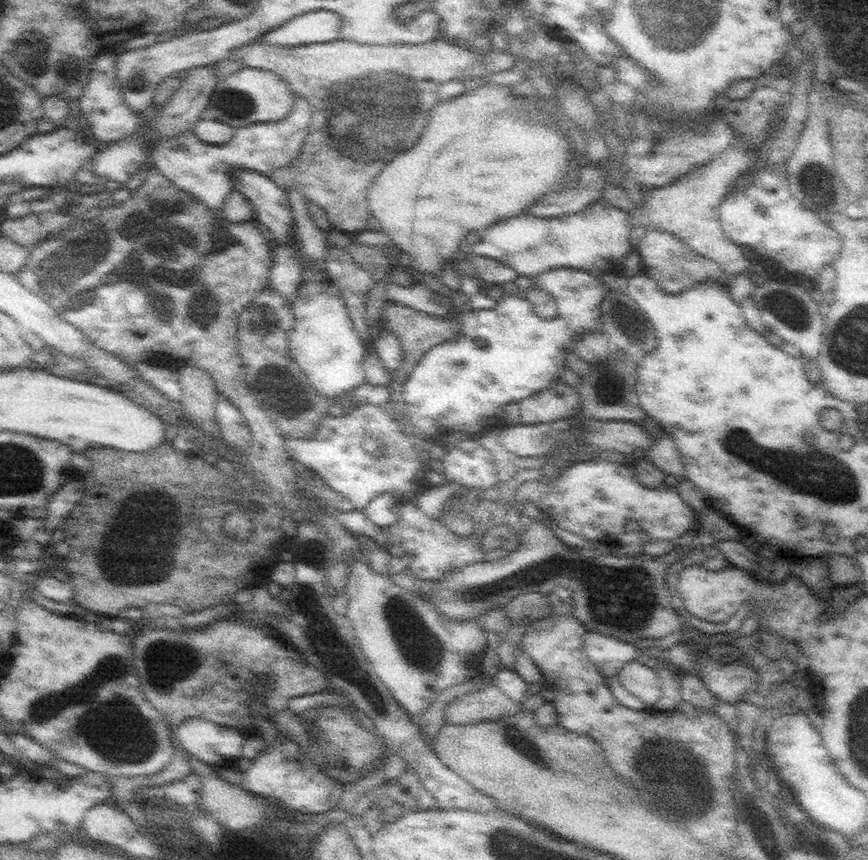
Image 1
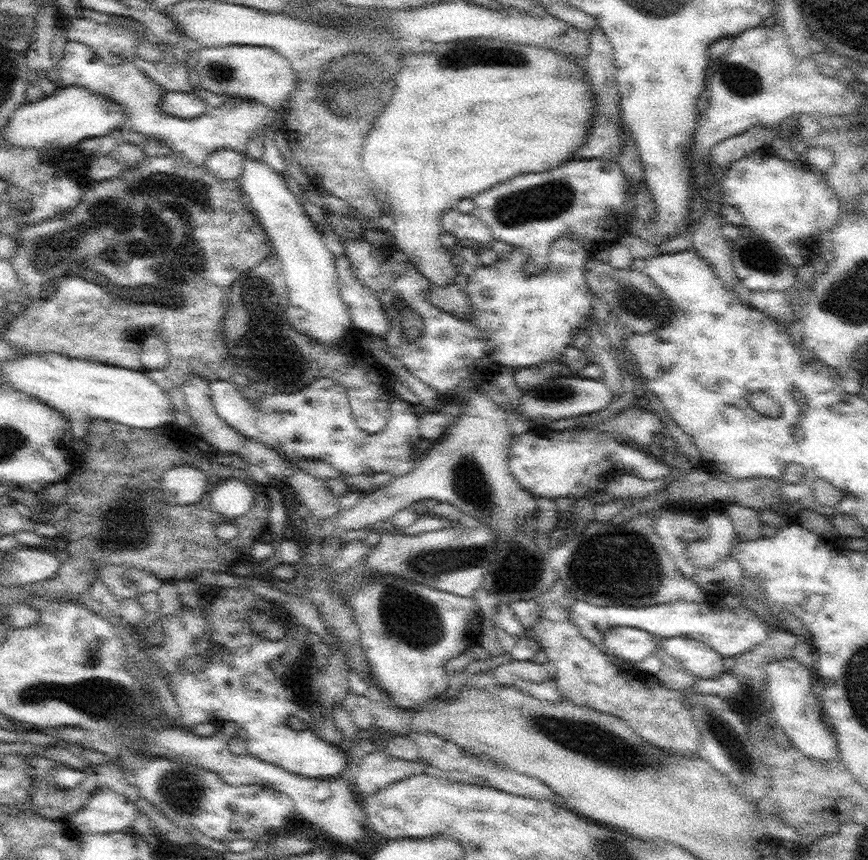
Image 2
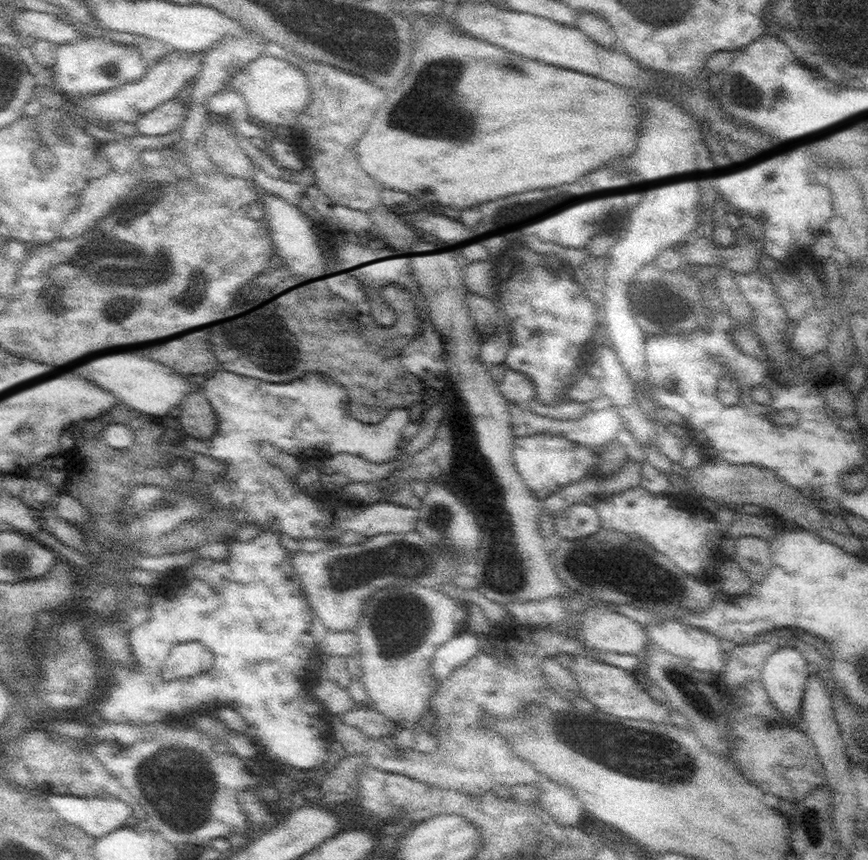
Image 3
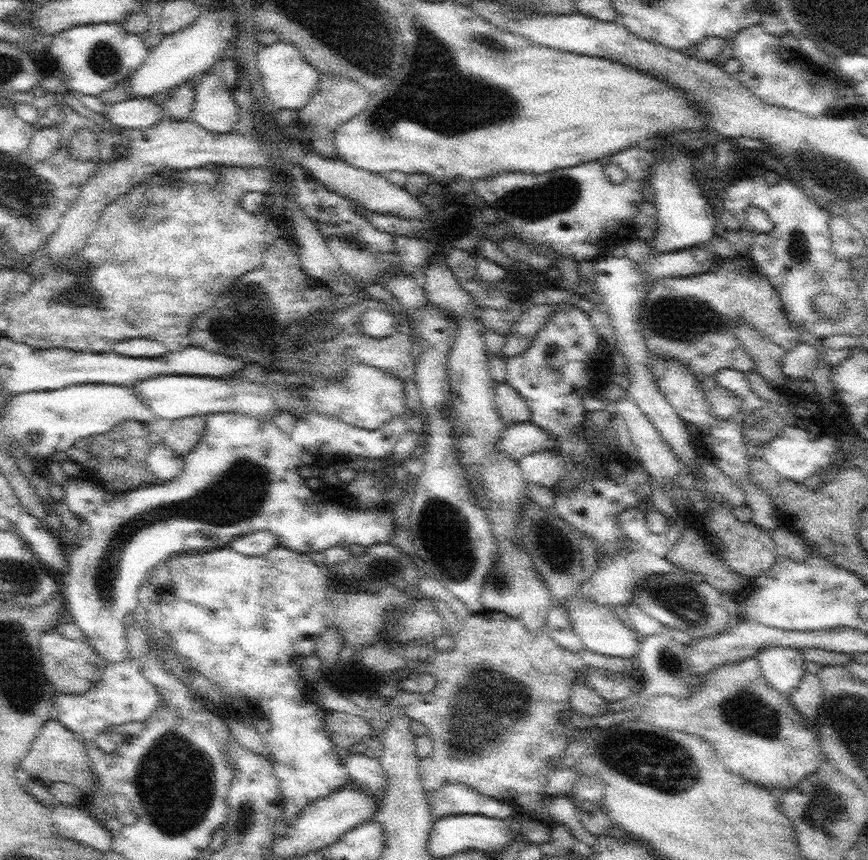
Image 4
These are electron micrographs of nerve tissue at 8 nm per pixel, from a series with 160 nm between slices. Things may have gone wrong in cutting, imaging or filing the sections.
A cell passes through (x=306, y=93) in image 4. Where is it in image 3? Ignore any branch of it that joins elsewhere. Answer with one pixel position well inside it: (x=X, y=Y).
(x=275, y=92)

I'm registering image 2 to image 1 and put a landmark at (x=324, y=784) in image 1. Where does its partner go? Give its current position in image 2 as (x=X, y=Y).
(x=325, y=753)

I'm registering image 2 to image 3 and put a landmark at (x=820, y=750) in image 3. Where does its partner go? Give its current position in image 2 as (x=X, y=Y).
(x=821, y=753)

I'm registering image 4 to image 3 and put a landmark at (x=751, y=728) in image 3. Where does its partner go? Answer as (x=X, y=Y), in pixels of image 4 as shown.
(x=752, y=731)

